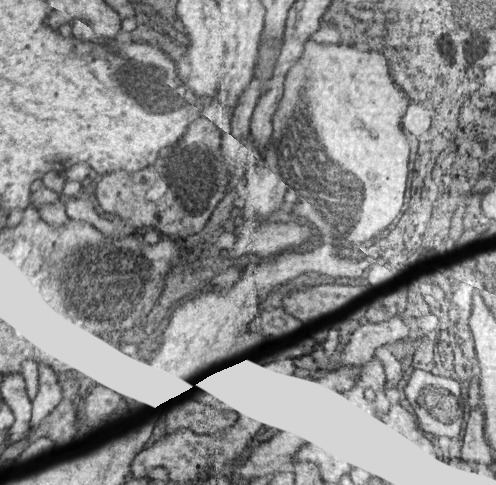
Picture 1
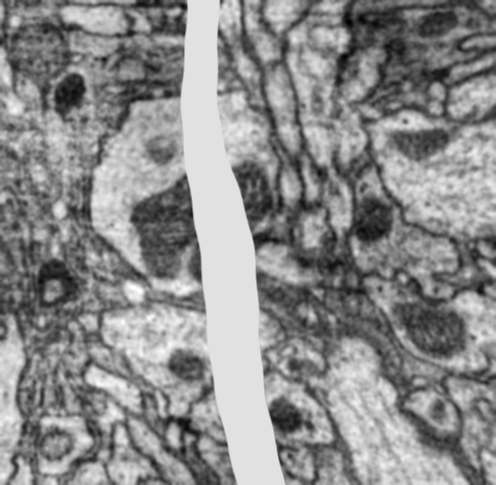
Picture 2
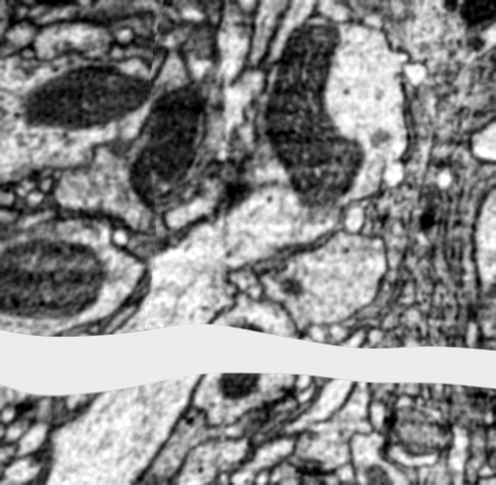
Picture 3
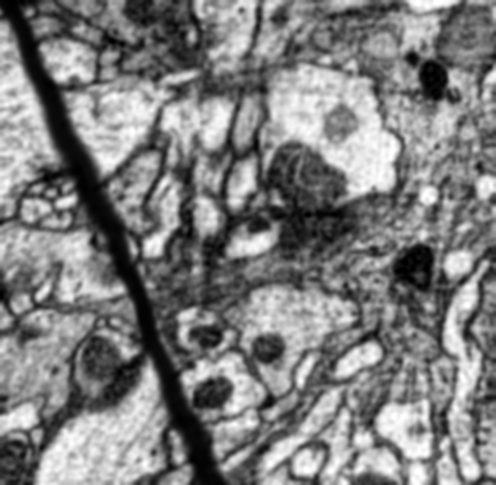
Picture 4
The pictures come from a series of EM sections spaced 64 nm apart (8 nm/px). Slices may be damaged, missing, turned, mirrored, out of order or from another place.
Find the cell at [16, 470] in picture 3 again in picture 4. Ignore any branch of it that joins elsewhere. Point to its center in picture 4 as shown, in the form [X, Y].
[24, 417]

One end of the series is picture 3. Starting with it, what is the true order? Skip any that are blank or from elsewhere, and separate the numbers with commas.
3, 1, 2, 4

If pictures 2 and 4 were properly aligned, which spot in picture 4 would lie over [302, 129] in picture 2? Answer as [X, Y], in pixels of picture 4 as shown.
[236, 100]

